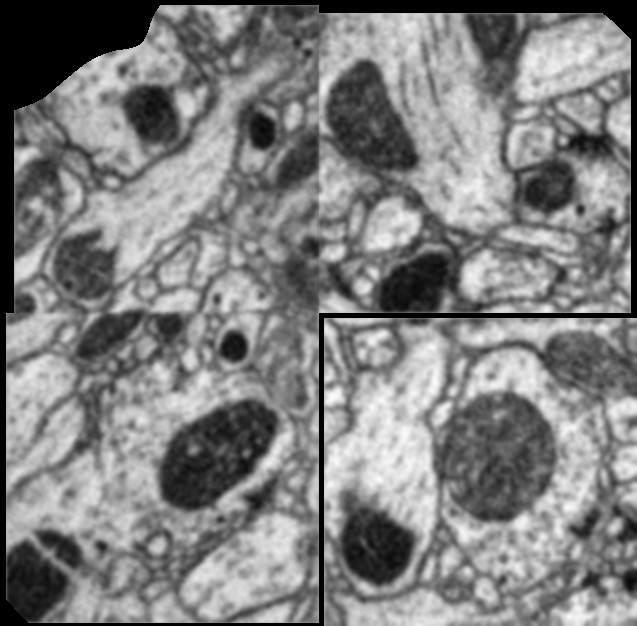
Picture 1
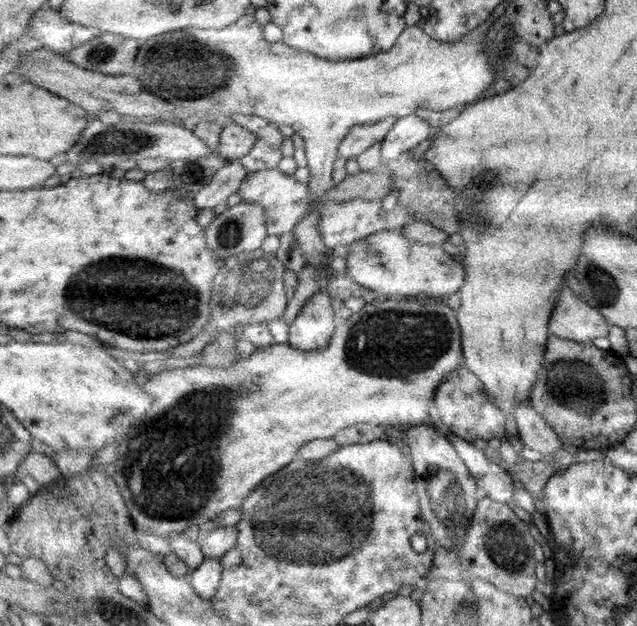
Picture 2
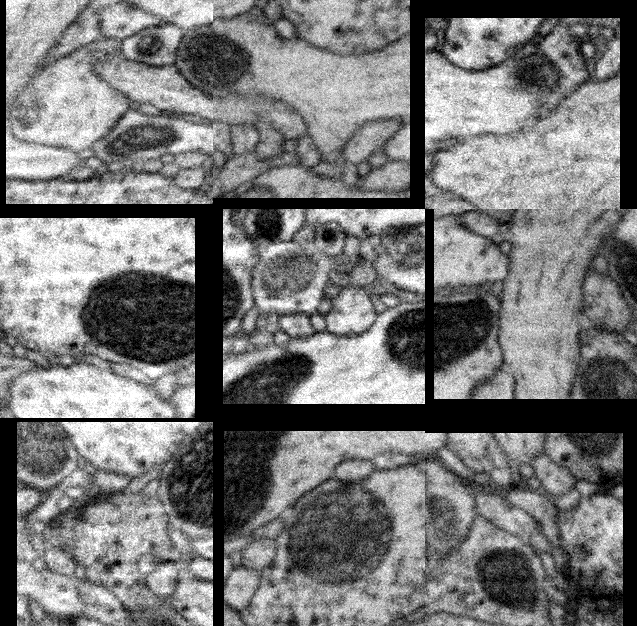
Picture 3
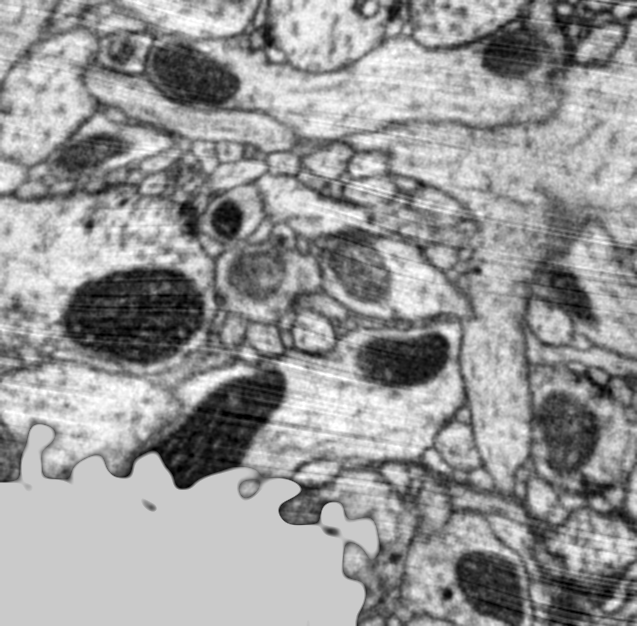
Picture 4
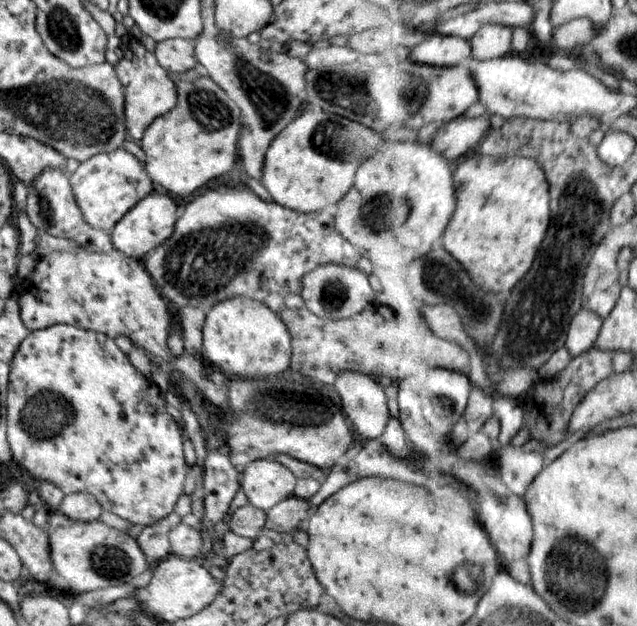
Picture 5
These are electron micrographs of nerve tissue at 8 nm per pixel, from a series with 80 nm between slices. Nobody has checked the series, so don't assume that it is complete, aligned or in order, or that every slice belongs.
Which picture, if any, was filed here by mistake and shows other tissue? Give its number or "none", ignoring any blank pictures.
5

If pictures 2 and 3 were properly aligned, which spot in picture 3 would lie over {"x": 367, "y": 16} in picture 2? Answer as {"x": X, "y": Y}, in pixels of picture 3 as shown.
{"x": 378, "y": 9}

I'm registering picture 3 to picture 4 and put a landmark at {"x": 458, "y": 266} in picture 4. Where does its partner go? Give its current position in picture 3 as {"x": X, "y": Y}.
{"x": 508, "y": 229}

